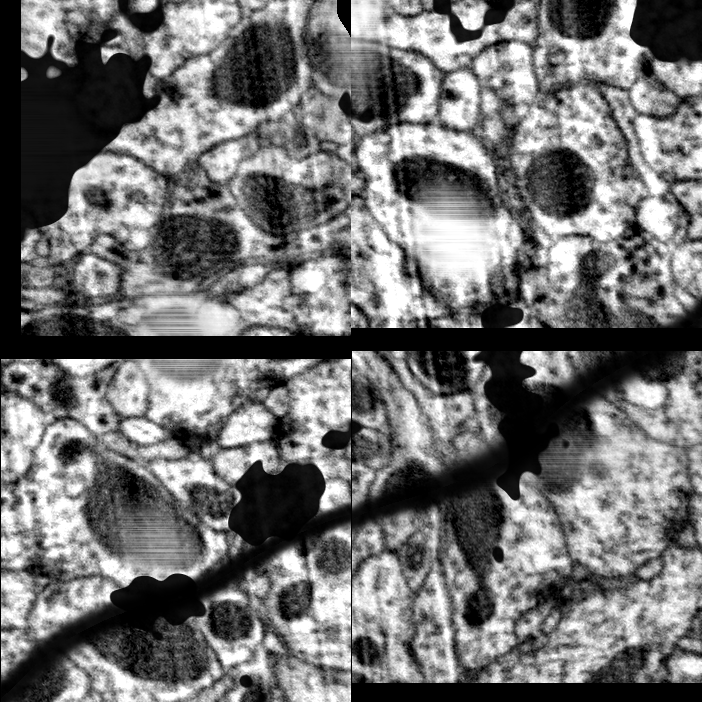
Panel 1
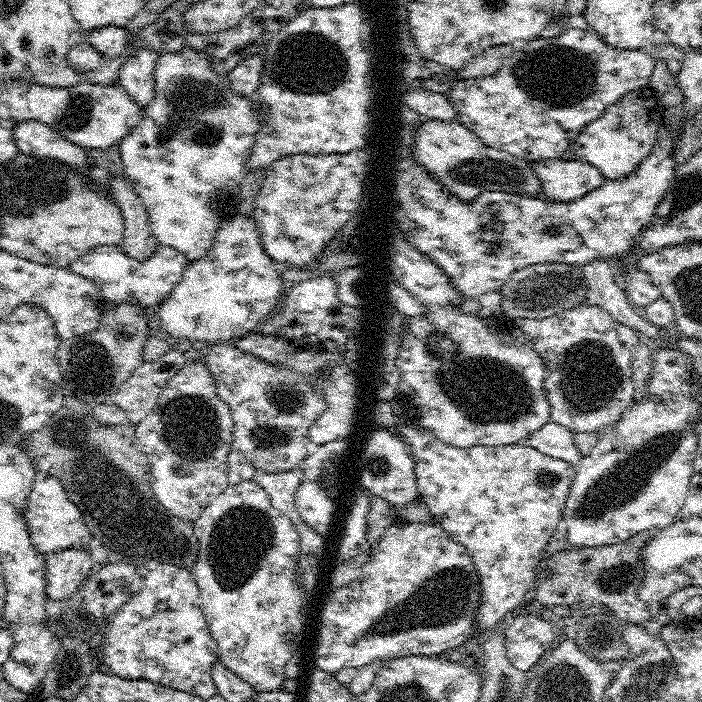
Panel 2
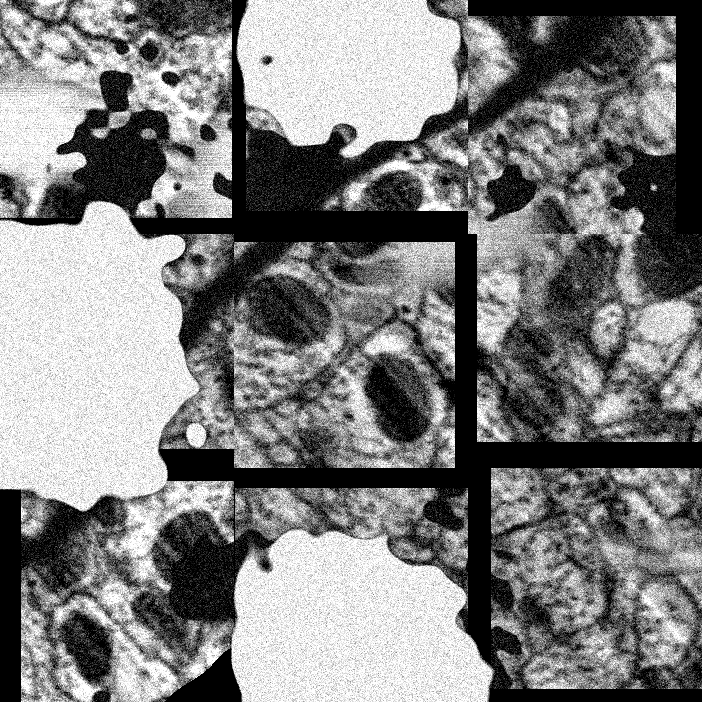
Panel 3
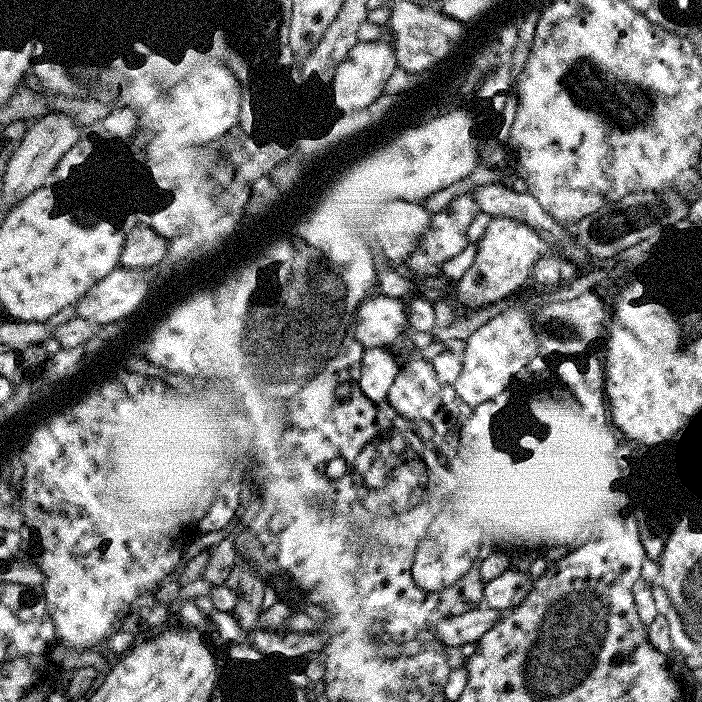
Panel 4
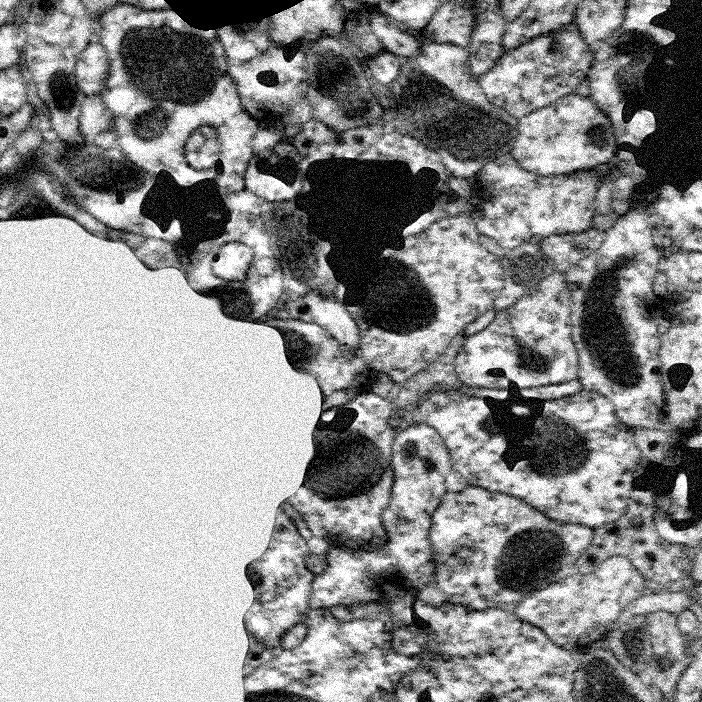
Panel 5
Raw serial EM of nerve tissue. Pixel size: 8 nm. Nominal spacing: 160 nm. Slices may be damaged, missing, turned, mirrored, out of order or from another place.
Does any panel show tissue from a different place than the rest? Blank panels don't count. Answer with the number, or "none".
4

